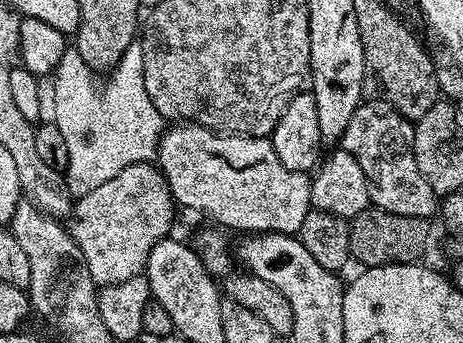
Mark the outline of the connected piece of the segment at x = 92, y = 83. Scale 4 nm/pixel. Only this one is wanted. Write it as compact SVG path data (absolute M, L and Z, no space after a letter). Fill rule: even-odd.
M134 42L132 46L127 48L123 58L121 58L116 67L108 73L108 76L105 78L107 80L103 84L97 82L96 79L98 80L96 73L87 66L85 60L83 60L83 56L79 54L77 48L75 46L69 46L66 47L63 58L60 59L59 66L56 68L51 80L51 83L53 83L53 116L51 116L51 120L52 123L59 127L59 130L63 133L63 138L66 139L68 166L64 169L63 175L68 184L68 189L71 190L75 198L83 197L85 194L89 194L95 190L96 187L103 186L108 179L115 178L116 175L129 166L152 163L157 157L157 148L164 135L165 119L159 114L159 110L155 104L151 102L150 95L147 94L147 88L144 85L143 52L140 43Z

